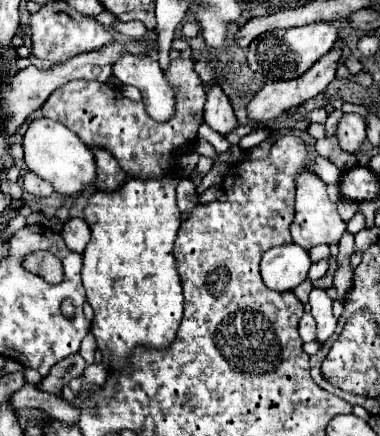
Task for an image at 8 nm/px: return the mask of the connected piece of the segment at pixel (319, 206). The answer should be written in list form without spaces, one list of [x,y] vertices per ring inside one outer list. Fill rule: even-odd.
[[[304,172],[298,178],[296,184],[296,218],[290,224],[290,232],[292,232],[292,240],[294,244],[310,250],[318,244],[338,244],[340,236],[346,232],[346,222],[340,218],[336,204],[330,202],[328,194],[326,194],[326,184],[314,174],[314,172]]]

